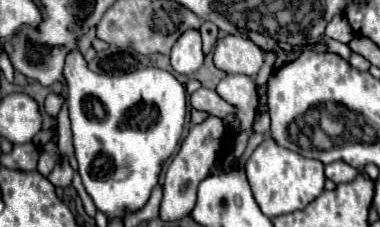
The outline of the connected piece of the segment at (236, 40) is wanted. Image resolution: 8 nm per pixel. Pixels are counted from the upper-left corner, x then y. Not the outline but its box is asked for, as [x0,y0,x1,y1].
[214,34,264,78]

